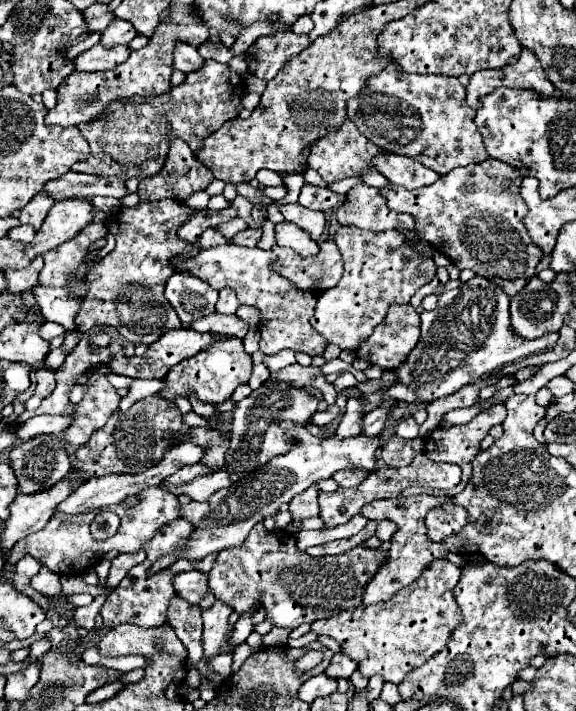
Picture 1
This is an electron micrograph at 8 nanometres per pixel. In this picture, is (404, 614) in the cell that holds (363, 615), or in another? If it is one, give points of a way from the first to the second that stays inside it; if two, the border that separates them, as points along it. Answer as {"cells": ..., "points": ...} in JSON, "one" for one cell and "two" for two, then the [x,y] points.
{"cells":"one","points":[[384,618]]}

